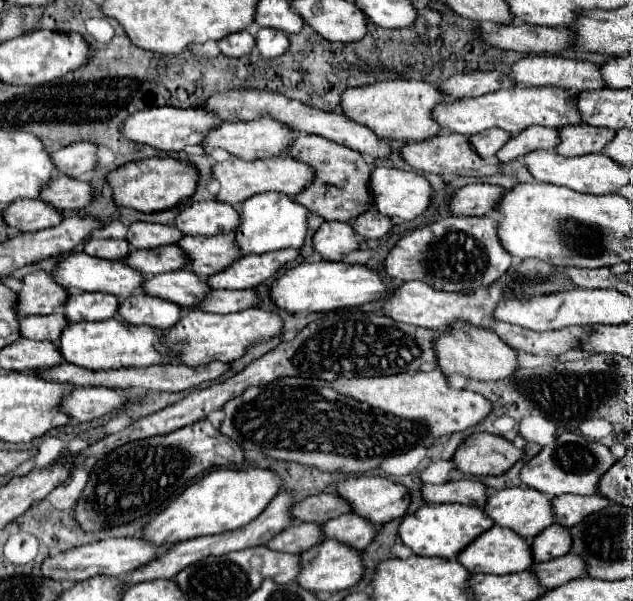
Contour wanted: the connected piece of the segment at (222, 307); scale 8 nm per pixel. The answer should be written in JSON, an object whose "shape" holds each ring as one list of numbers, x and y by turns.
{"shape":[[213,290,207,300,201,302,201,310,205,312,217,312,217,314,229,314,229,312,241,312,245,308,253,308,259,304,259,296,255,290]]}

